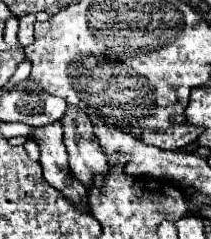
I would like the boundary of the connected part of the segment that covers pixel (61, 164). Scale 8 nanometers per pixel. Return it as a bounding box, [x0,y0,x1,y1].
[32,121,70,189]

